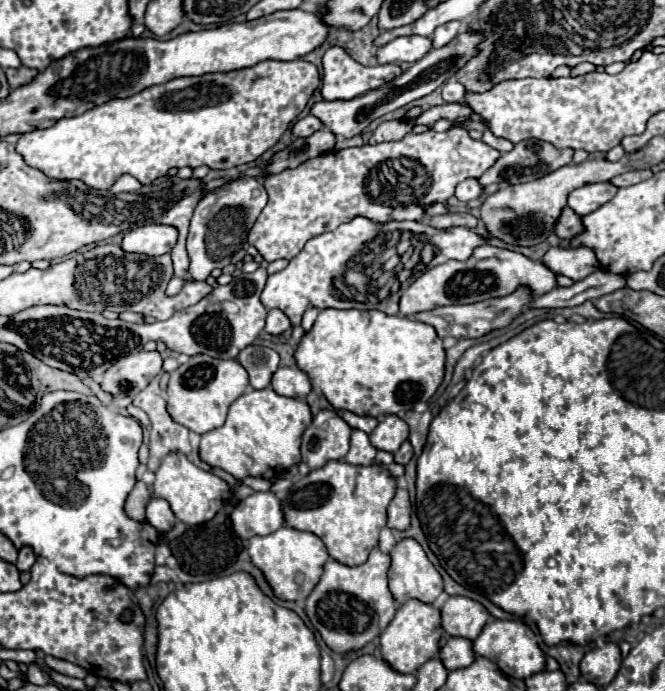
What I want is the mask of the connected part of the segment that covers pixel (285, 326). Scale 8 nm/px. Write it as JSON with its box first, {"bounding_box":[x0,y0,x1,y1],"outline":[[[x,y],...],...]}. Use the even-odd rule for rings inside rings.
{"bounding_box":[266,310,290,336],"outline":[[[268,310],[268,318],[266,318],[266,332],[272,336],[282,336],[286,330],[290,330],[290,320],[280,312],[280,310]]]}

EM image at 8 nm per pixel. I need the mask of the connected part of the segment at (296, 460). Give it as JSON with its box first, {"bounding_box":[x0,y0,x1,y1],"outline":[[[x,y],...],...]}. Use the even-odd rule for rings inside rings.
{"bounding_box":[200,388,312,480],"outline":[[[272,388],[248,390],[232,402],[224,426],[202,434],[200,458],[238,480],[248,476],[274,480],[300,464],[300,438],[310,422],[312,412],[304,400],[278,396]]]}

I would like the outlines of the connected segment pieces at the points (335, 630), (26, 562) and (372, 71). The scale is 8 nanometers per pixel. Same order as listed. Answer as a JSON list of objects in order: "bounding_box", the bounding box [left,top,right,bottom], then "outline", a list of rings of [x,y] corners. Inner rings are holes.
[{"bounding_box":[306,548,396,654],"outline":[[[374,548],[362,566],[344,566],[336,560],[324,564],[324,574],[312,594],[306,598],[306,616],[320,632],[330,650],[346,654],[372,642],[394,618],[396,602],[388,590],[390,556]]]},{"bounding_box":[16,548,36,572],"outline":[[[22,548],[20,552],[18,552],[18,562],[16,562],[16,568],[20,570],[20,572],[30,572],[30,568],[32,568],[32,564],[34,564],[34,560],[36,560],[36,556],[34,556],[34,552],[32,552],[32,548]]]},{"bounding_box":[322,46,400,100],"outline":[[[338,46],[330,48],[324,54],[322,62],[324,62],[322,78],[324,100],[352,100],[400,76],[400,68],[396,64],[362,66]]]}]

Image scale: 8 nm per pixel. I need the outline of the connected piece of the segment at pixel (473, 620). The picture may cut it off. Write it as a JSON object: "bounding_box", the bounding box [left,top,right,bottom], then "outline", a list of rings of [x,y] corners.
{"bounding_box":[440,596,490,640],"outline":[[[450,596],[440,608],[440,616],[446,634],[462,636],[468,640],[476,640],[484,624],[490,620],[486,608],[466,596]]]}

